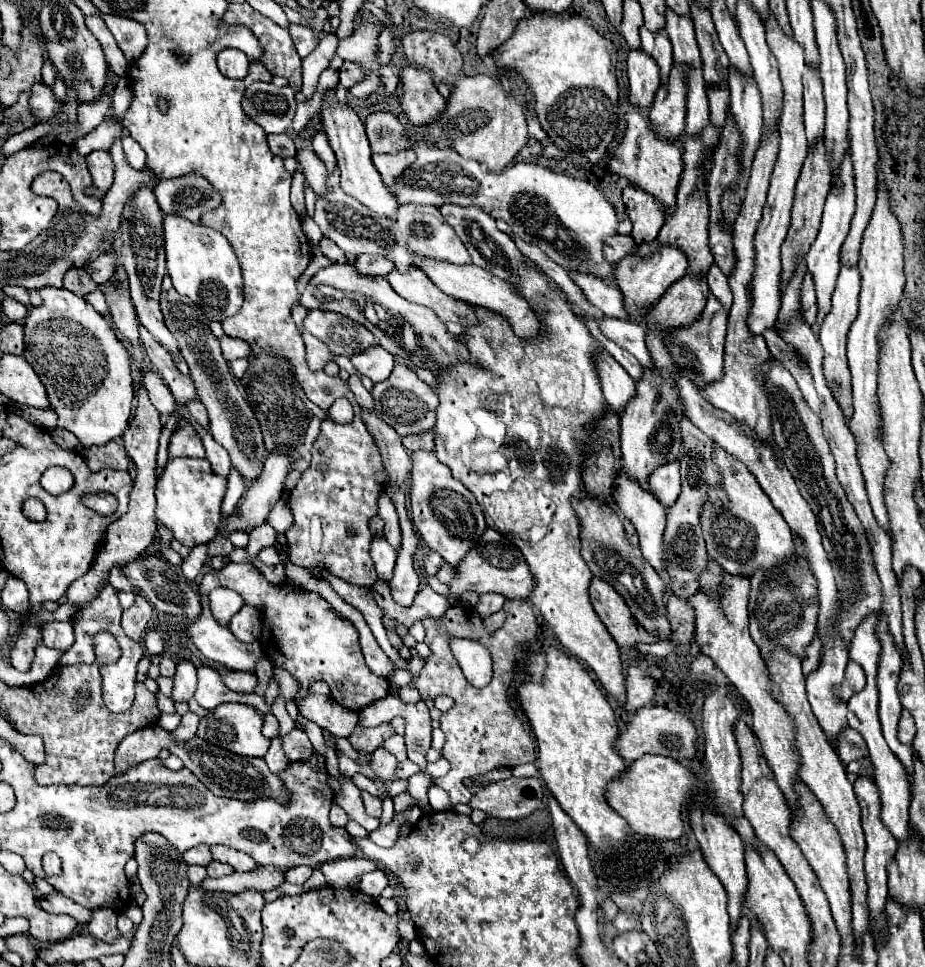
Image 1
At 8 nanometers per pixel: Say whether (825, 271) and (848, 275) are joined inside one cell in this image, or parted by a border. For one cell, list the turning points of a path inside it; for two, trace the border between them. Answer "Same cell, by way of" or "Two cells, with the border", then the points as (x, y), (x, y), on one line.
Two cells, with the border (818, 335), (823, 318), (825, 314), (829, 313), (831, 307), (831, 298), (837, 281), (838, 271), (840, 270), (840, 261)

